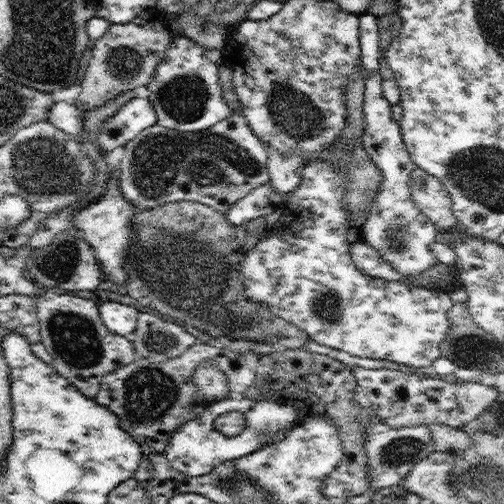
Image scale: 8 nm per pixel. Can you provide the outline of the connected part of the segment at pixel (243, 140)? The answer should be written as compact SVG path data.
M232 113L230 118L217 122L205 131L180 132L158 124L146 128L124 145L120 170L120 190L139 210L178 201L194 201L226 213L234 203L270 178L266 149L242 113Z

